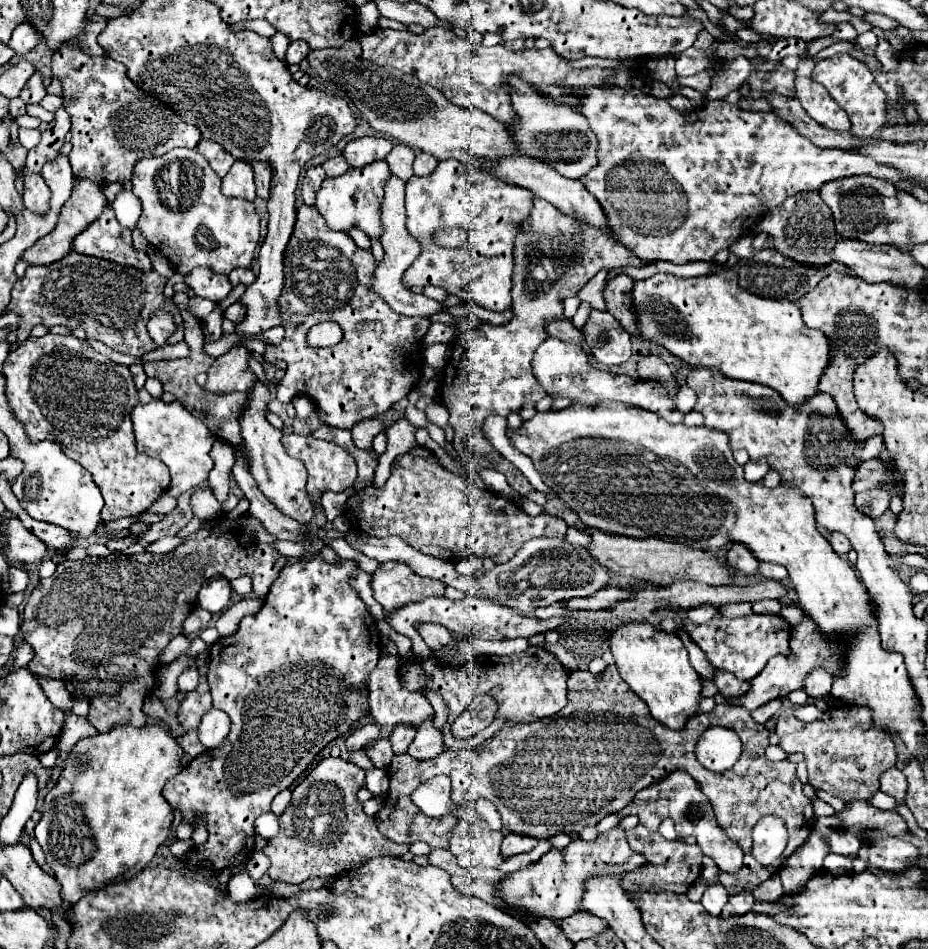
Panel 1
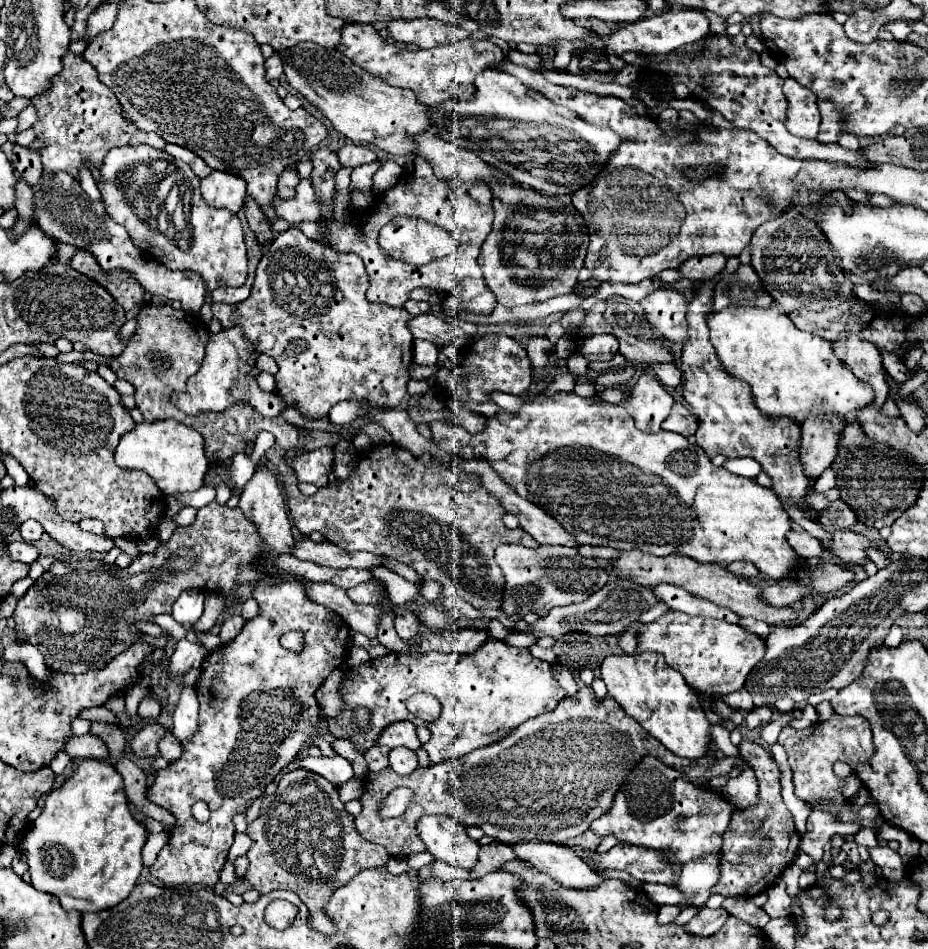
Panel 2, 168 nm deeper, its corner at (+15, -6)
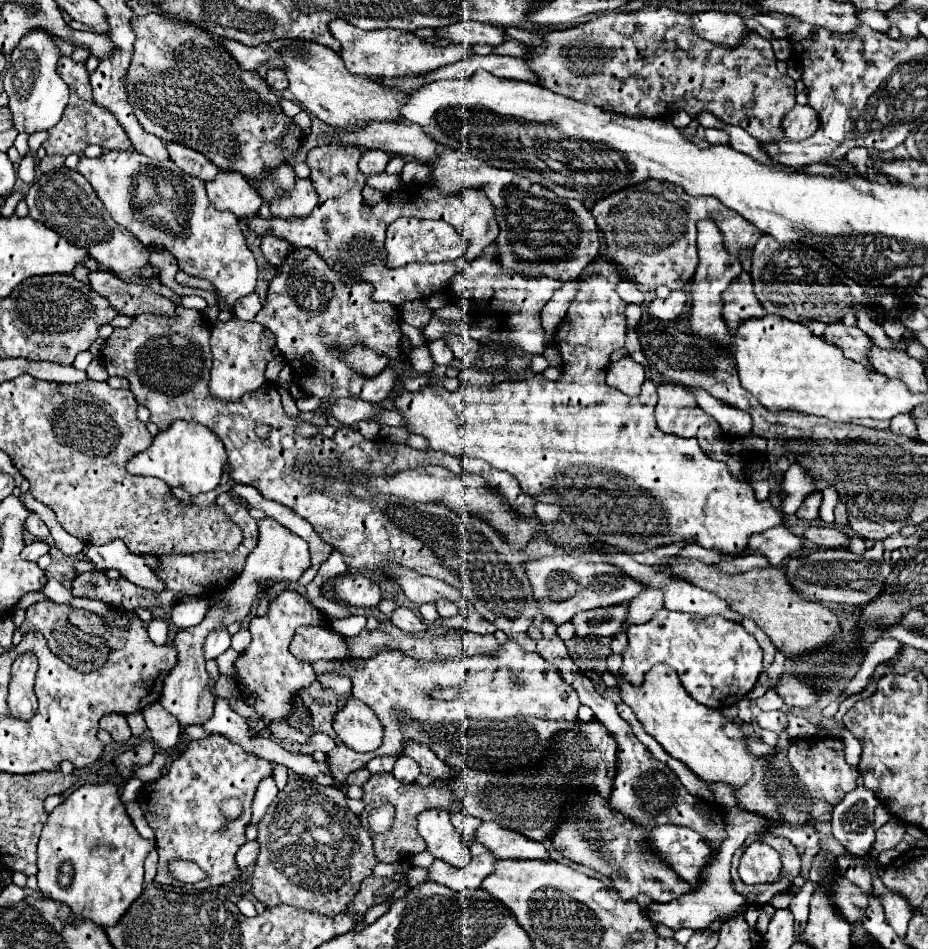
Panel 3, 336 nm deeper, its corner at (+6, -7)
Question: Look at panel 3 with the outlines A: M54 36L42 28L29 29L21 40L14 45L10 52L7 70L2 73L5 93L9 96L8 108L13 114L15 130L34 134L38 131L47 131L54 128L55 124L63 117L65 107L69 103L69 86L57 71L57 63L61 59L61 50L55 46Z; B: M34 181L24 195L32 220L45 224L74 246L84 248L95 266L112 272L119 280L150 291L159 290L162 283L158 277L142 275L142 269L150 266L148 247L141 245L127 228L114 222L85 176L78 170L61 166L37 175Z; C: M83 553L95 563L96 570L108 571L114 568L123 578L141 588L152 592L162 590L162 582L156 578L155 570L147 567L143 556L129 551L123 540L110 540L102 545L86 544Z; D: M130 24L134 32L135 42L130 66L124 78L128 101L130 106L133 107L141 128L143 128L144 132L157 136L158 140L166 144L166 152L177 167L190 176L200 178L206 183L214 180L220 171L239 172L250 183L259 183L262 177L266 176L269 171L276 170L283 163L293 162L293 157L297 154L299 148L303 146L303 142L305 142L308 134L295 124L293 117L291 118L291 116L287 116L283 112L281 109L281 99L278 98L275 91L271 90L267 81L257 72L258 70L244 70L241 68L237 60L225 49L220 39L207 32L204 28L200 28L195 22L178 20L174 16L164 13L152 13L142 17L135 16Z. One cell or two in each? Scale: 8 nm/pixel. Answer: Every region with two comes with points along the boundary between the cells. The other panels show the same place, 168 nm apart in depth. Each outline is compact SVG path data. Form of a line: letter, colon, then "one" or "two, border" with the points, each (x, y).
A: one
B: one
C: one
D: two, border (166, 145), (176, 141), (196, 149), (219, 171)

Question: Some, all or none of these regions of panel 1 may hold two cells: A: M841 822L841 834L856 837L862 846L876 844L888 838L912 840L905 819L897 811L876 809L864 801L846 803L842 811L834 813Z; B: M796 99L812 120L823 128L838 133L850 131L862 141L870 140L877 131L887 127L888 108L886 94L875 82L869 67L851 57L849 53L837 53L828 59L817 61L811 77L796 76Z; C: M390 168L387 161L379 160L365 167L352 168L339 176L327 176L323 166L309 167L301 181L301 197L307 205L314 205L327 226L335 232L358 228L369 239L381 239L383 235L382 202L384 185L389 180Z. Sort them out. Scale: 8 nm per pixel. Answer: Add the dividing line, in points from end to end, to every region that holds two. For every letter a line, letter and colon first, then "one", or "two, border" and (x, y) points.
A: one
B: two, border (810, 78), (817, 81), (846, 112), (850, 121), (850, 130)
C: two, border (327, 176), (316, 191), (314, 204)

